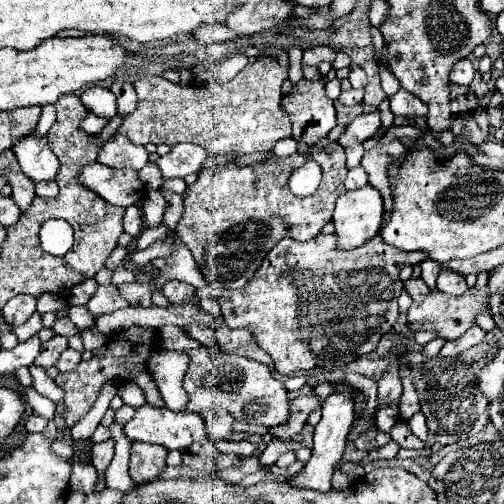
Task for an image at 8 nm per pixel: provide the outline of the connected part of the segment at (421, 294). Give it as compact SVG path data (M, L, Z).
M409 278L409 280L405 282L405 290L407 290L407 294L409 294L415 302L423 300L423 298L427 296L427 292L429 292L427 284L425 284L421 278Z

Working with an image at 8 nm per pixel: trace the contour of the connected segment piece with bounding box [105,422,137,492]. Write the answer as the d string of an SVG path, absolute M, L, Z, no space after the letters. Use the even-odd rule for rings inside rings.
M113 422L109 426L109 430L111 430L111 438L115 440L115 456L105 470L105 486L111 488L111 490L127 492L127 488L131 490L131 488L137 486L127 472L129 454L131 454L131 440L127 440L123 426L117 424L117 422Z

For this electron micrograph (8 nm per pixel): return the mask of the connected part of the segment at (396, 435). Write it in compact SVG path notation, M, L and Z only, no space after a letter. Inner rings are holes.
M397 422L397 424L395 424L395 428L391 430L391 438L393 438L393 442L399 444L399 448L418 450L425 446L424 442L416 436L413 436L405 422Z

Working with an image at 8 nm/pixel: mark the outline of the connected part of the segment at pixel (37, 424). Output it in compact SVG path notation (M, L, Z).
M31 414L27 420L25 420L25 428L27 432L43 432L47 426L47 418L39 416L39 414Z

